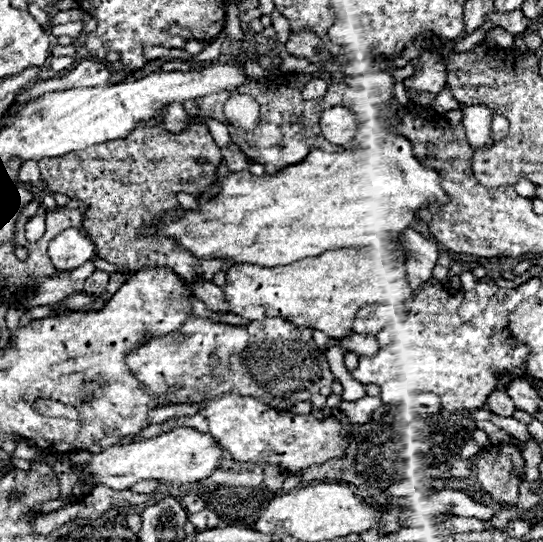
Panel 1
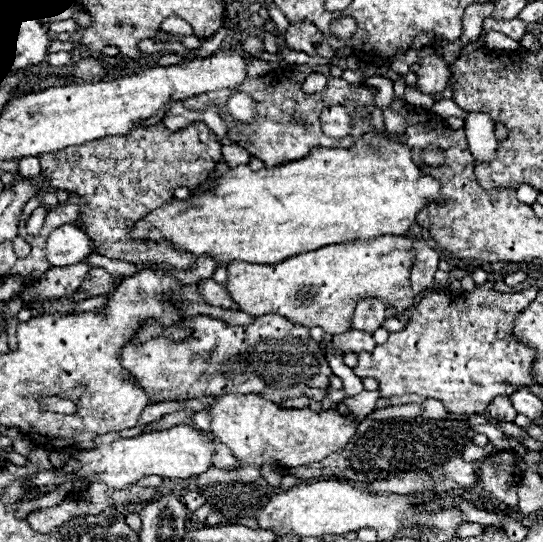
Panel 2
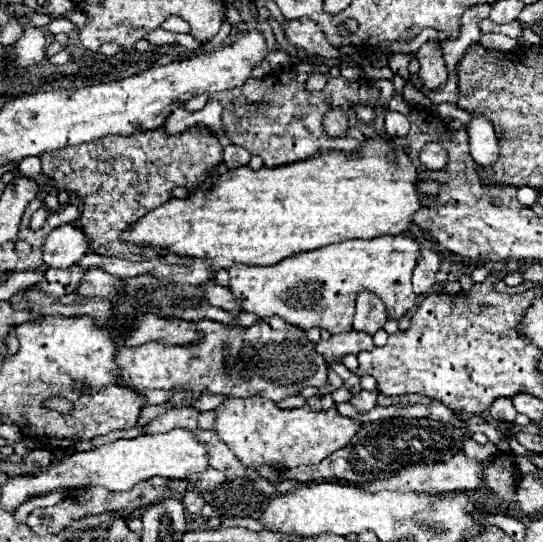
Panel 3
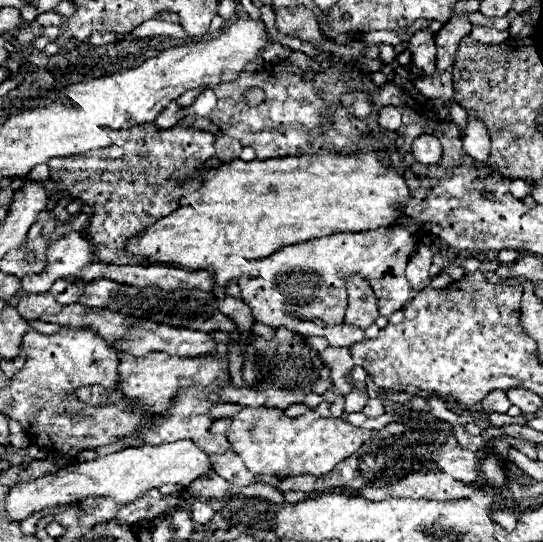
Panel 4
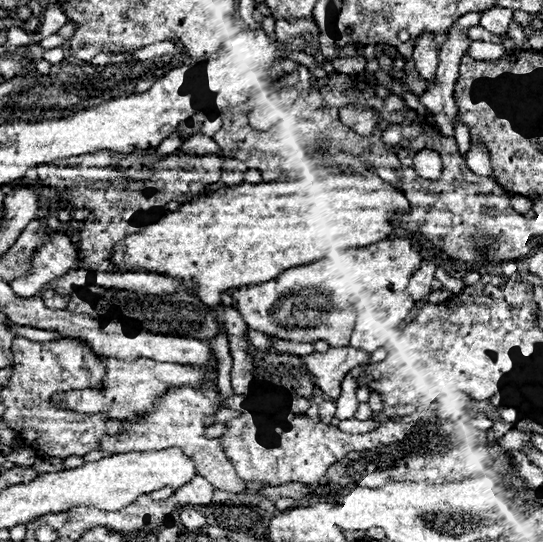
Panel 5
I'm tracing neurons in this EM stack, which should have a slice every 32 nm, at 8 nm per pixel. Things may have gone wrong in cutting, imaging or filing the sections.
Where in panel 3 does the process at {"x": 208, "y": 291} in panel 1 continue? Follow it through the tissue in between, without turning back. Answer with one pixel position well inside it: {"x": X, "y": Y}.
{"x": 223, "y": 298}

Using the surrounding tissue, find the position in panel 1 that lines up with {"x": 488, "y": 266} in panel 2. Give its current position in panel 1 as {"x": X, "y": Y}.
{"x": 487, "y": 261}

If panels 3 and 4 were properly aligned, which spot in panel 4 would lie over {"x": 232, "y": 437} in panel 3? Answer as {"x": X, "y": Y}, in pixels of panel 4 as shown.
{"x": 240, "y": 445}

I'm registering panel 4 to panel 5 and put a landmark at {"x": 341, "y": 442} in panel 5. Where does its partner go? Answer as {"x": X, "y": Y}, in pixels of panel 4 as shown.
{"x": 352, "y": 436}

